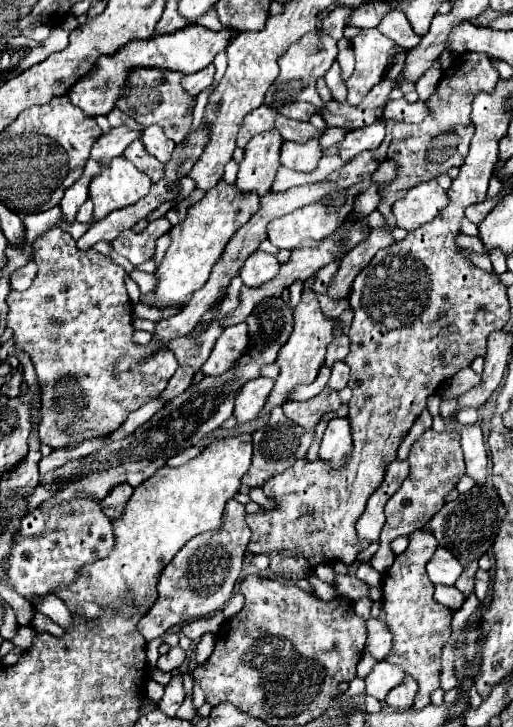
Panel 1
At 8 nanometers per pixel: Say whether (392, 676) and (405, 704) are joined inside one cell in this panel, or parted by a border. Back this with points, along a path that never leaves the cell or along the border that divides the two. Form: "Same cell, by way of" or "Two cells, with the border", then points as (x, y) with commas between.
Two cells, with the border (385, 701), (387, 694), (391, 690), (393, 690), (393, 688), (400, 686), (401, 682), (404, 682), (404, 679), (408, 677), (408, 675)

